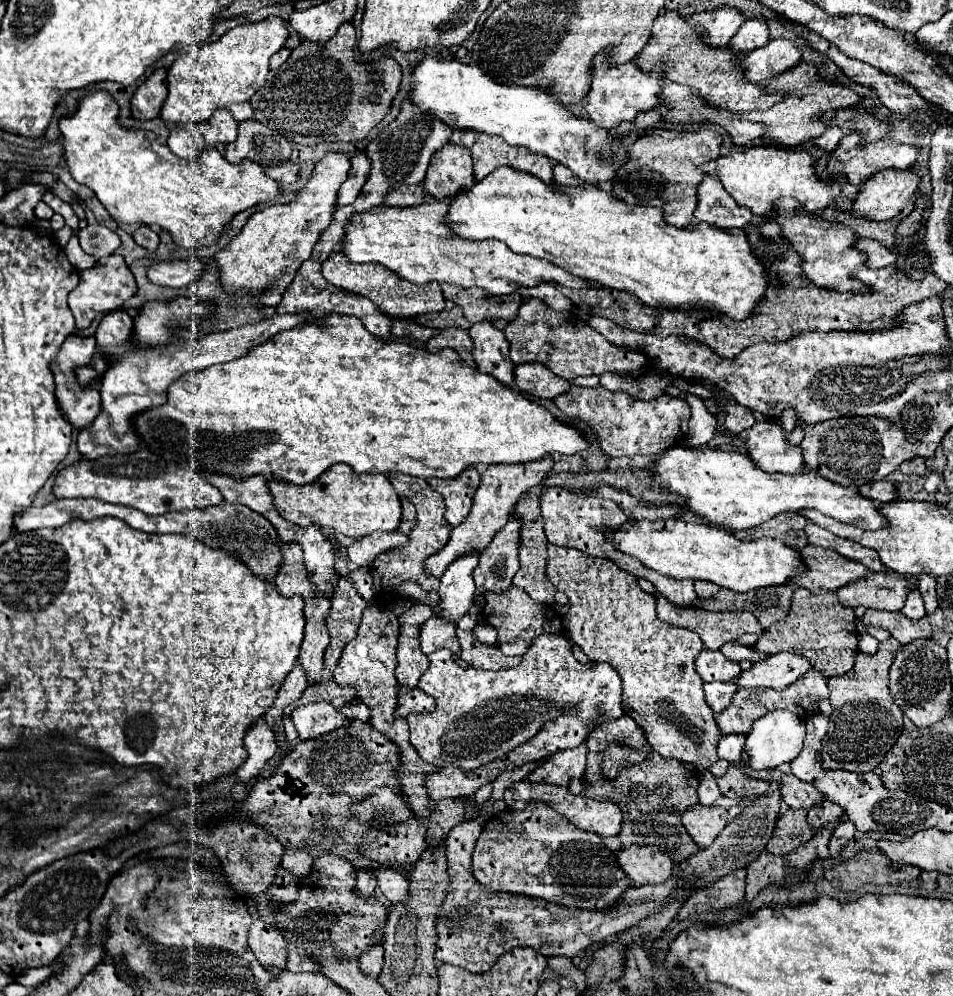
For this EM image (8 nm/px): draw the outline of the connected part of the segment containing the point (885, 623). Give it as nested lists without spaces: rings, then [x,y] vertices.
[[[868,608],[862,616],[862,622],[888,630],[900,644],[908,644],[914,638],[930,638],[932,634],[928,616],[922,616],[920,620],[910,620],[902,612],[882,612]]]

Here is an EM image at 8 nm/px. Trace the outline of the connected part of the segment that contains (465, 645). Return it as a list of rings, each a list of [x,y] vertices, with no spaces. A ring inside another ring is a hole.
[[[458,630],[458,642],[460,642],[460,658],[466,660],[472,668],[482,668],[482,670],[504,670],[504,668],[514,668],[520,664],[520,656],[506,656],[500,652],[496,644],[482,644],[478,642],[472,632],[462,632]]]

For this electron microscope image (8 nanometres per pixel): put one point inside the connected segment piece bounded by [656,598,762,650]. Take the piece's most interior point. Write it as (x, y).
(715, 628)

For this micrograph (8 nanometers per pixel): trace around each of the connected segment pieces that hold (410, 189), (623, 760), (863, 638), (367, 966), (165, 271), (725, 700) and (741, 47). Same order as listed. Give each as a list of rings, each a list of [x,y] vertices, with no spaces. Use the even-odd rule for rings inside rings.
[[[422,184],[418,186],[400,186],[398,190],[390,190],[384,196],[384,204],[388,206],[414,206],[414,204],[422,204]]]
[[[612,744],[608,750],[606,750],[606,756],[604,756],[604,776],[618,776],[620,768],[628,762],[638,762],[638,760],[644,760],[646,754],[644,752],[636,752],[636,750],[628,750],[628,748],[622,748],[622,746],[616,746]]]
[[[868,634],[858,636],[858,652],[862,652],[862,654],[874,654],[878,650],[878,644],[880,642]]]
[[[378,946],[378,948],[368,950],[368,952],[362,954],[360,970],[362,970],[366,976],[378,980],[380,970],[382,970],[382,964],[384,964],[384,950],[382,950],[382,946]]]
[[[178,260],[178,262],[156,262],[148,268],[148,278],[154,284],[168,288],[186,288],[190,282],[198,280],[206,272],[206,264],[198,260]]]
[[[710,682],[704,684],[704,694],[708,706],[714,710],[714,714],[722,712],[726,706],[730,706],[730,700],[734,692],[738,692],[740,686],[736,682]]]
[[[752,16],[746,20],[746,24],[738,30],[738,36],[730,40],[730,48],[734,52],[750,52],[754,48],[766,46],[770,40],[770,20],[764,16]]]

